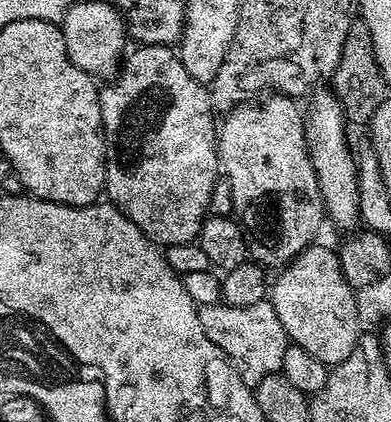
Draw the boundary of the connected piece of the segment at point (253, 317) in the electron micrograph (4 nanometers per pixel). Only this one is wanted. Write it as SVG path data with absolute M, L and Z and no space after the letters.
M222 301L205 305L199 307L199 320L201 329L205 329L205 337L209 337L209 341L213 341L217 349L227 354L227 358L247 387L254 389L265 377L282 372L289 340L285 333L285 325L281 325L269 301L248 307L230 307Z

